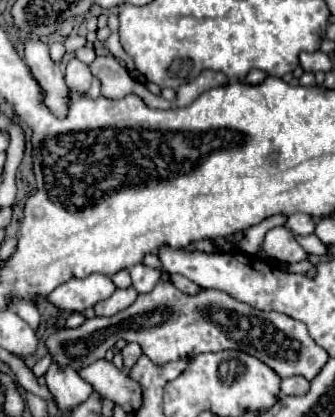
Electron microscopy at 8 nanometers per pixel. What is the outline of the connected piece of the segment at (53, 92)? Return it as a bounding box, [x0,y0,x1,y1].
[24,40,70,116]

